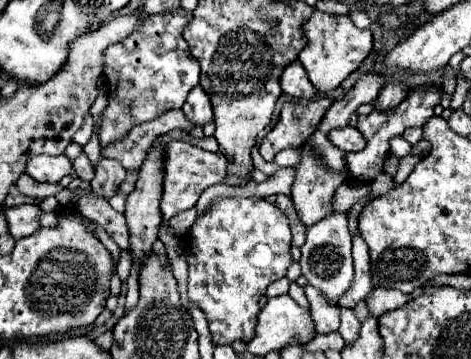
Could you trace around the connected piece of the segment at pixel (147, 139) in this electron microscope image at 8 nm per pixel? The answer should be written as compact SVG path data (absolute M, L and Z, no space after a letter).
M183 110L165 112L163 116L157 116L151 122L143 122L143 124L131 128L131 132L127 132L125 140L115 140L113 144L107 144L105 148L101 148L101 158L119 160L125 166L125 170L139 170L145 160L145 154L151 148L151 144L155 142L155 138L159 134L165 134L175 128L181 128L181 130L193 128L191 124L187 124Z

